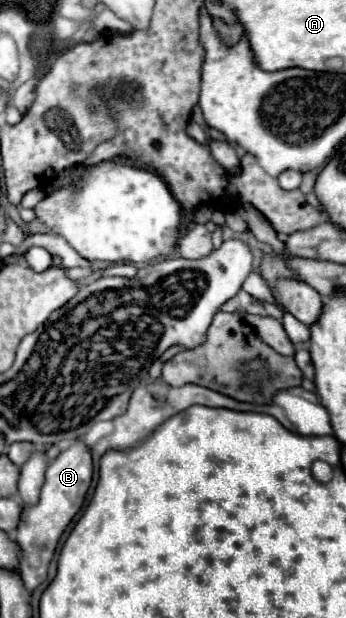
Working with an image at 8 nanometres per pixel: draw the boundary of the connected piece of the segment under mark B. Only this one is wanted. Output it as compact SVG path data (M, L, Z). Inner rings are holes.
M78 440L78 444L64 450L48 466L40 502L34 506L22 508L20 524L16 528L16 542L20 548L20 574L22 574L24 586L28 590L34 590L38 584L42 584L46 580L48 564L54 556L58 540L60 540L62 532L66 530L66 526L72 522L72 518L82 508L90 482L92 482L92 456L90 456L88 446Z

